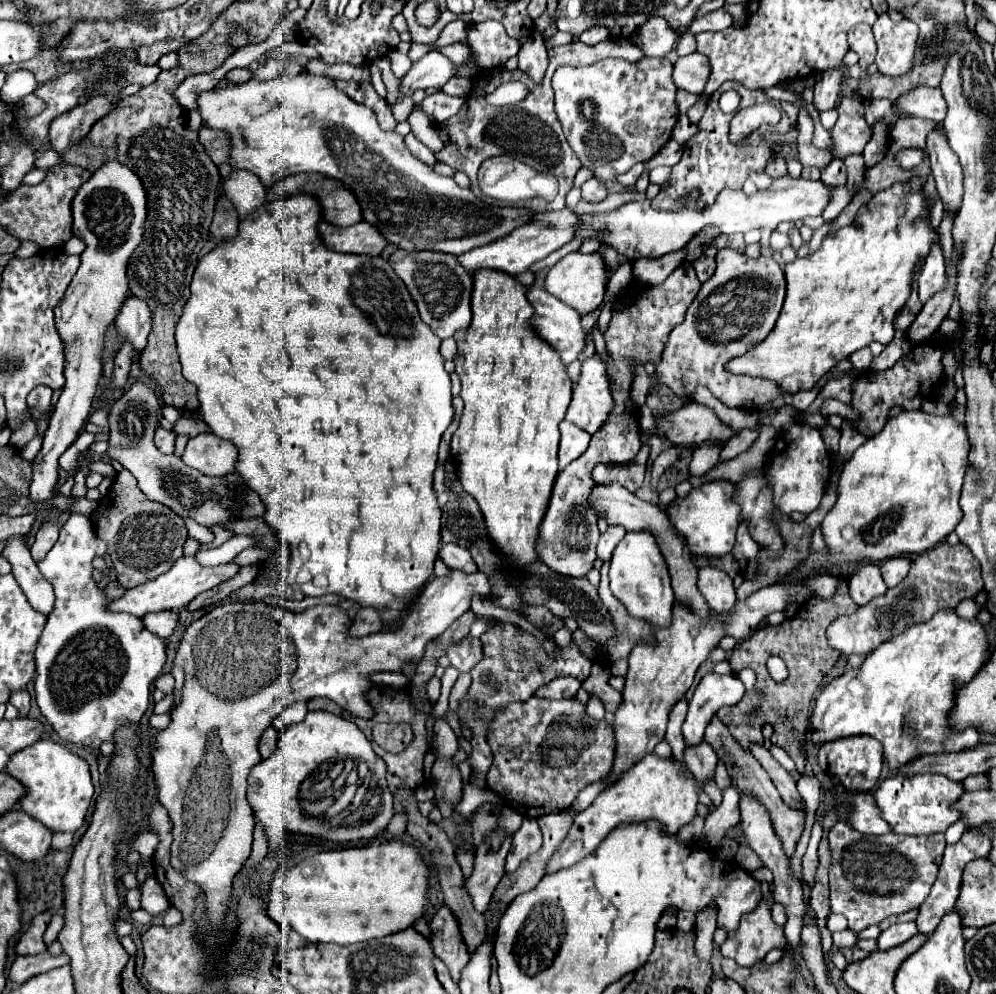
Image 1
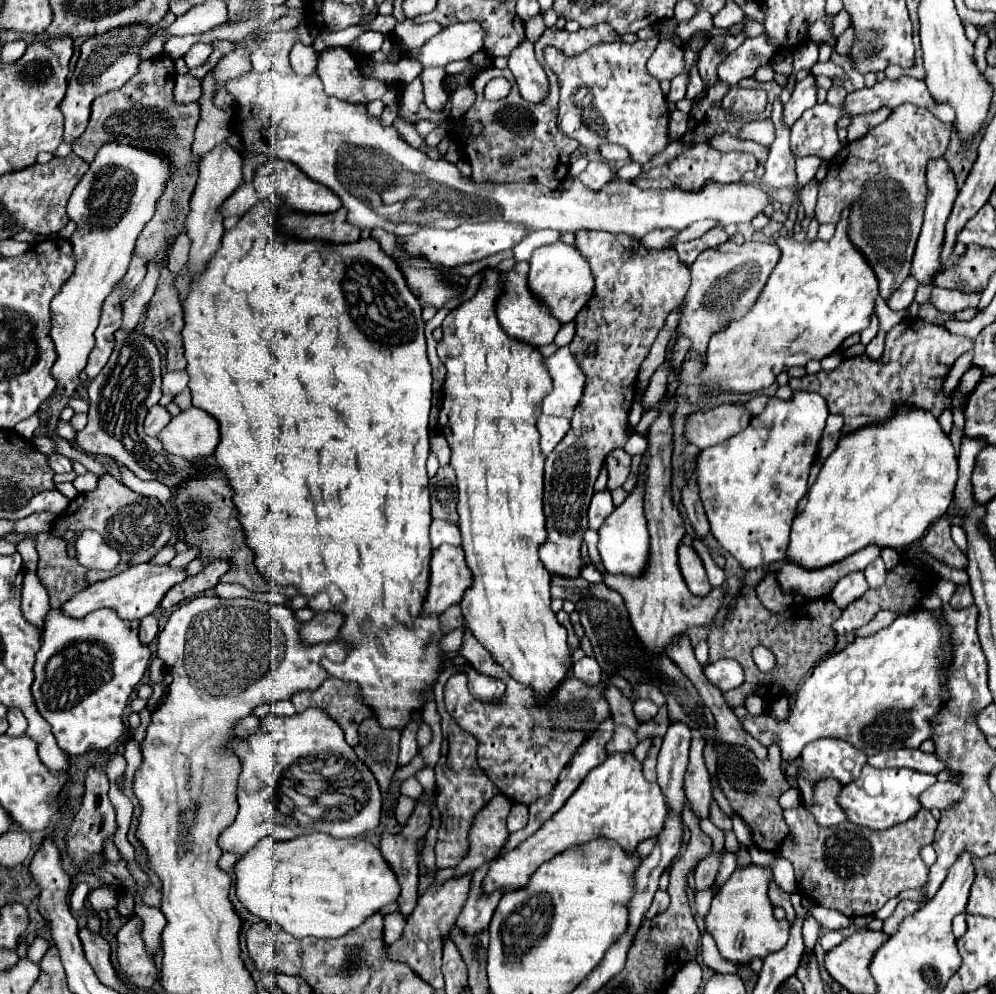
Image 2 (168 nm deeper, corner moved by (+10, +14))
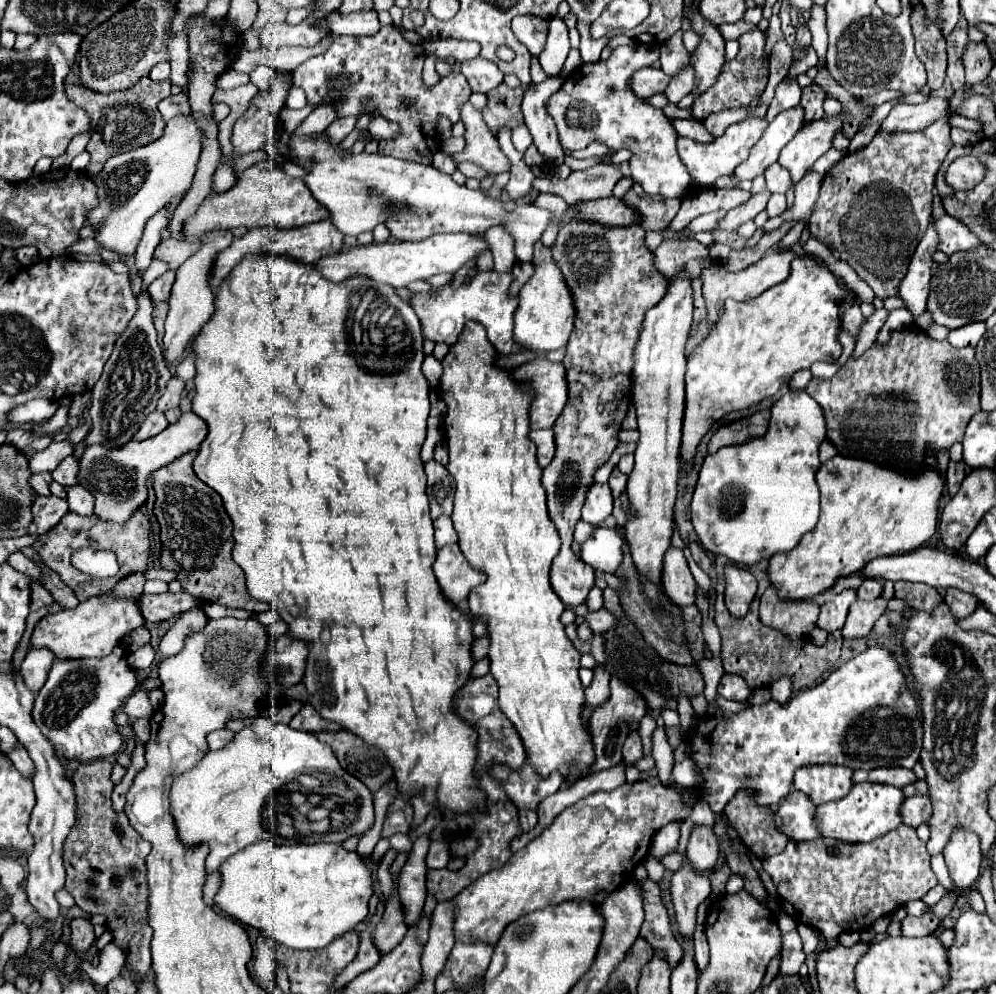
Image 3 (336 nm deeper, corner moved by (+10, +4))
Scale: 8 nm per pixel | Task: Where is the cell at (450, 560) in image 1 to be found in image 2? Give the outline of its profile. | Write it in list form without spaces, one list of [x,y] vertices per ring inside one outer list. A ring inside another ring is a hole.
[[[434,519],[430,525],[430,539],[432,539],[432,547],[438,549],[442,543],[450,543],[450,545],[460,545],[460,529],[456,525],[452,525],[450,521],[444,519]]]

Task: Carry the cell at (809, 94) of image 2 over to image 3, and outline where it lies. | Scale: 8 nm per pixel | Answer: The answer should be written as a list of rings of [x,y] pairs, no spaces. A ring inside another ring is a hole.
[[[796,105],[792,109],[786,109],[782,113],[776,115],[776,119],[768,125],[766,133],[762,135],[762,139],[752,147],[750,157],[736,167],[736,177],[740,181],[746,179],[754,179],[758,175],[764,175],[764,171],[778,161],[778,155],[782,151],[782,147],[800,131],[802,127],[802,105]]]

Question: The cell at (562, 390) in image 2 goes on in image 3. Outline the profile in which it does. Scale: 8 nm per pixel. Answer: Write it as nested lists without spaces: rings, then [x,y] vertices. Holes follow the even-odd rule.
[[[544,355],[528,361],[512,371],[514,379],[530,379],[536,397],[530,405],[530,429],[550,429],[554,427],[558,413],[568,401],[566,369],[562,363],[552,363]]]

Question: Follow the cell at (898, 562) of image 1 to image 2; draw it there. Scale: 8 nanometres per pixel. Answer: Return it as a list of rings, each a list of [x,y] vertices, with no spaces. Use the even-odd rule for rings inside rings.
[[[878,557],[878,561],[874,561],[874,565],[866,567],[864,571],[866,575],[866,581],[870,585],[870,589],[878,589],[884,585],[884,579],[886,579],[886,569],[884,569],[884,561],[882,557]]]

